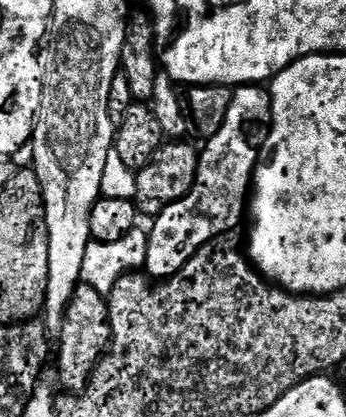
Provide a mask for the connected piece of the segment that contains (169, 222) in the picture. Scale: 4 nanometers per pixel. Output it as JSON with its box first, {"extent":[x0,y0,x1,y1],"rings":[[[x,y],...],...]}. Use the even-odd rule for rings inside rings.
{"extent":[145,85,272,281],"rings":[[[238,85],[233,88],[228,117],[224,117],[224,125],[211,139],[205,140],[198,156],[198,172],[192,189],[180,201],[168,205],[156,216],[153,216],[154,228],[148,231],[148,253],[146,254],[145,274],[151,280],[161,281],[171,279],[180,269],[184,269],[186,262],[200,250],[208,241],[212,241],[225,231],[235,230],[242,219],[242,214],[247,214],[248,200],[252,195],[254,181],[254,168],[260,162],[260,148],[270,133],[272,121],[272,105],[270,92],[262,85]]]}

